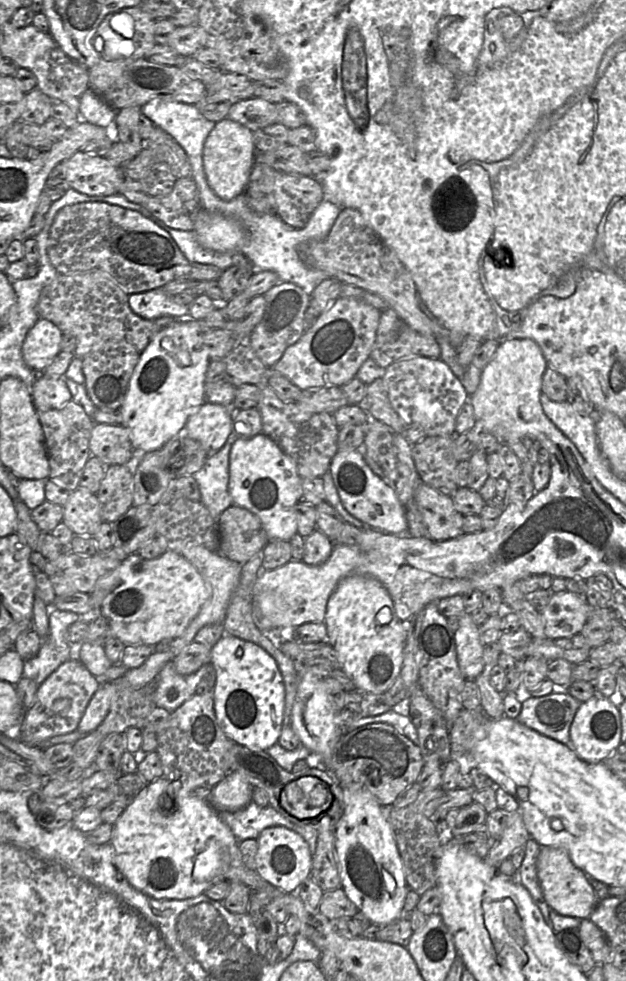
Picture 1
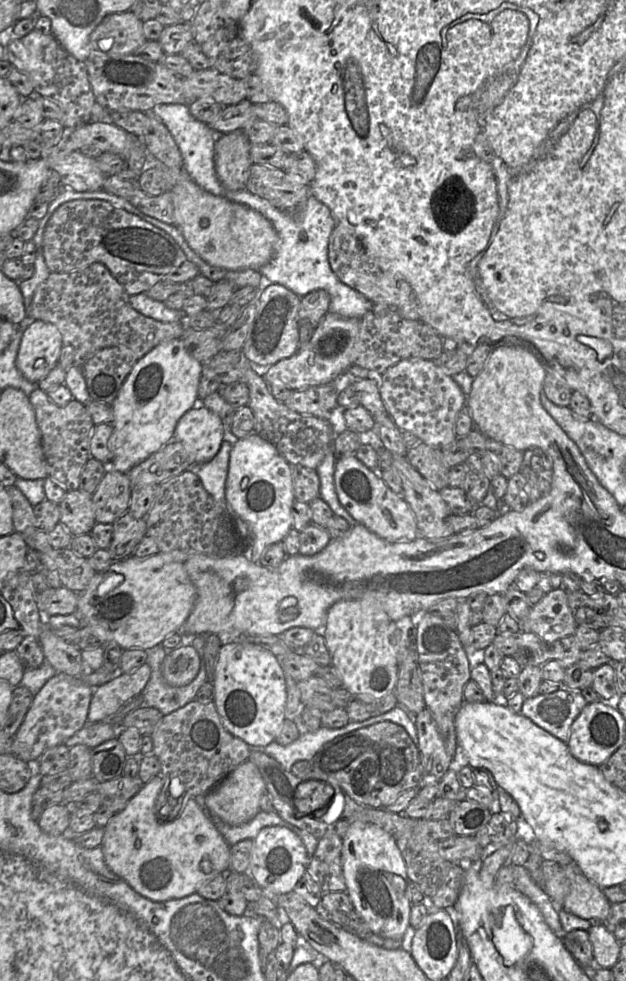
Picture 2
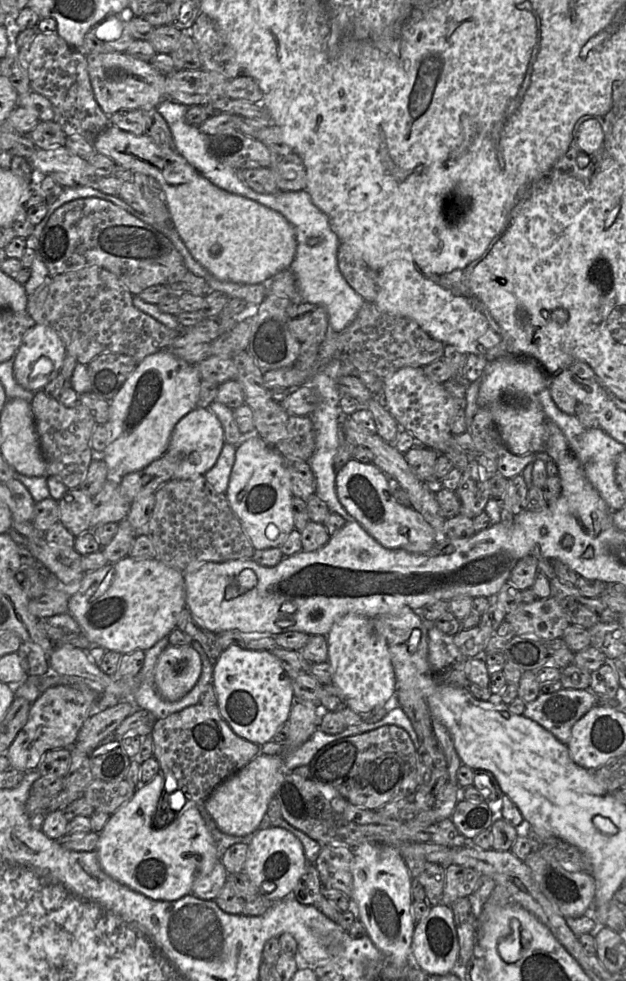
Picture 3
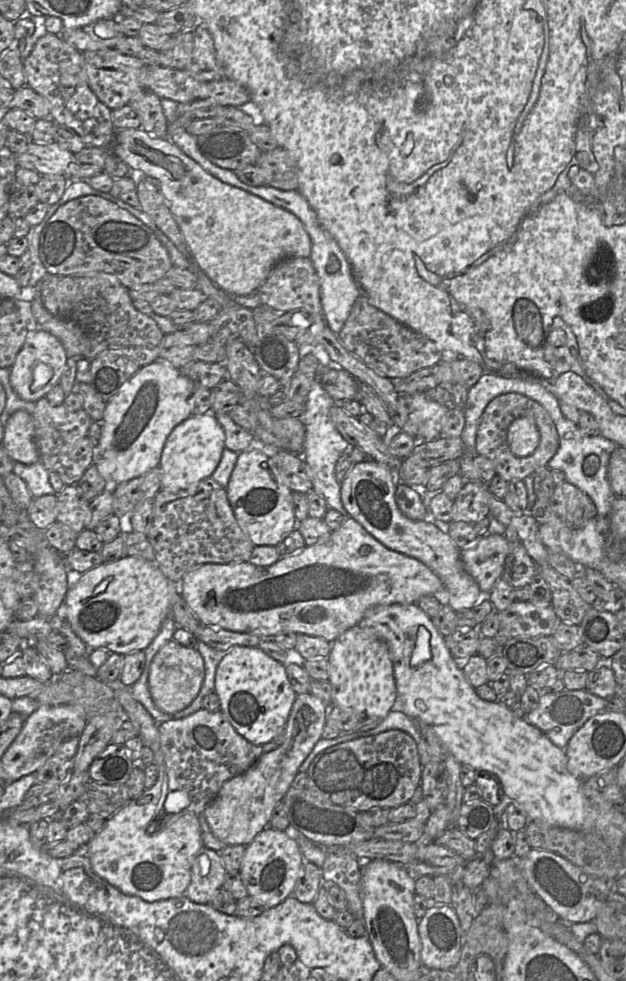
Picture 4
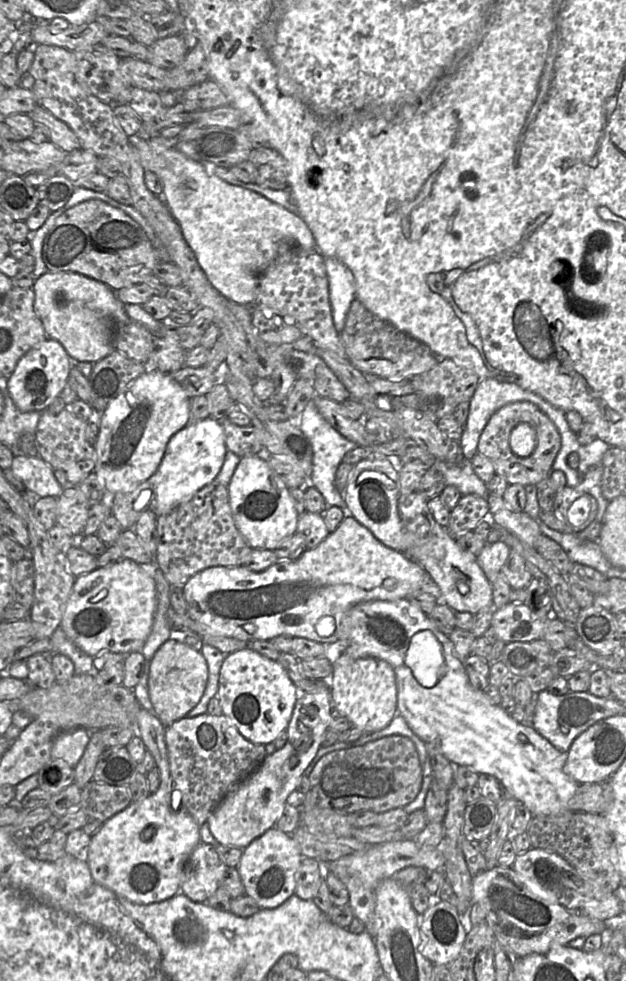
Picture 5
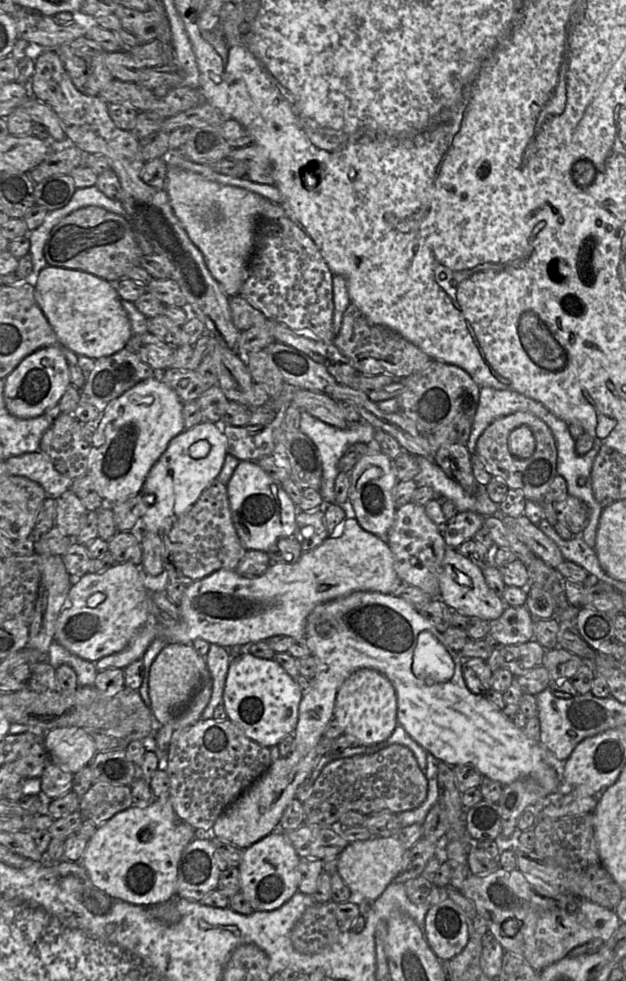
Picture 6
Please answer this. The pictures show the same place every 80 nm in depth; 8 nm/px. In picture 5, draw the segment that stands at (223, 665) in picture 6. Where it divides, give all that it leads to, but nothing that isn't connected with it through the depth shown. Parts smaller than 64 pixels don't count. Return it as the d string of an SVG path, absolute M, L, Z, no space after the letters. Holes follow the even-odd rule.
M207 644L203 645L200 652L204 656L208 666L208 681L199 703L187 714L187 718L207 713L209 701L213 697L217 697L221 666L226 655L228 655Z

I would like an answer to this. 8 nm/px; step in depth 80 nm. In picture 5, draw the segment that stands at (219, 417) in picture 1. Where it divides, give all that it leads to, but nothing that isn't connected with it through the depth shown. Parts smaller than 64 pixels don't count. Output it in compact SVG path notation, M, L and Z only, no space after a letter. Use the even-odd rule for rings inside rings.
M210 416L192 421L176 432L167 443L158 470L148 479L156 493L153 512L157 516L170 512L214 481L223 466L227 450L224 427Z

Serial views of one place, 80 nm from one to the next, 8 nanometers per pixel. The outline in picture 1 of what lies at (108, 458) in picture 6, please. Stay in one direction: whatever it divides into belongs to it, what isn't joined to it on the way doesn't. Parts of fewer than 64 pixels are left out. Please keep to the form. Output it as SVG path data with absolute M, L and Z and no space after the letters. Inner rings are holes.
M175 318L140 353L122 406L122 423L134 450L151 452L182 435L187 419L205 402L205 376L210 363L199 321Z

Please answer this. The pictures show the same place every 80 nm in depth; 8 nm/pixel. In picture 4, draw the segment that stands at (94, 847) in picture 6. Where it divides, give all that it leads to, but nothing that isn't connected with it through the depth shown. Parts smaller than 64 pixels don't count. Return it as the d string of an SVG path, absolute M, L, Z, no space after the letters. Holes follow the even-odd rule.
M121 680L103 683L114 691L129 720L137 728L138 737L144 746L152 750L154 754L153 763L158 768L158 778L151 788L145 789L138 798L131 799L124 807L108 818L103 828L92 837L87 847L81 848L77 852L86 853L94 873L124 894L140 898L146 902L165 901L185 896L185 891L191 881L194 857L204 847L199 817L186 809L179 813L166 813L165 801L172 791L167 790L167 770L161 750L159 724L145 707L133 697L131 687L124 685Z

